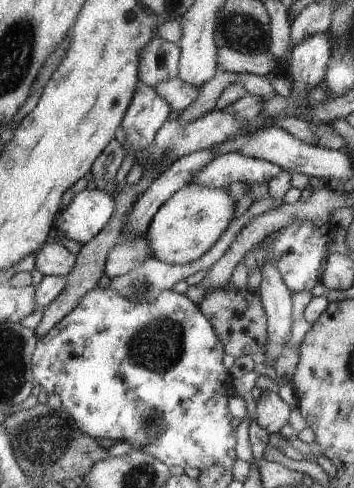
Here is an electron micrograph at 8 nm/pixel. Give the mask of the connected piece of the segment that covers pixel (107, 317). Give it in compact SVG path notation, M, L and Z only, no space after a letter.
M98 286L84 295L74 311L71 311L43 336L39 337L31 357L31 366L35 383L38 383L42 390L46 390L48 395L58 393L62 400L62 409L76 423L79 430L85 434L97 440L106 437L106 439L112 439L112 441L130 443L134 450L147 449L153 458L165 463L168 467L180 465L184 469L194 467L194 469L202 471L214 466L222 466L230 470L238 458L236 456L236 429L232 428L234 417L229 413L227 401L232 394L236 393L236 389L232 382L233 378L222 364L224 355L222 342L215 334L209 319L200 311L199 306L184 294L166 290L162 291L156 301L152 303L135 304L118 295L109 287L100 289Z

